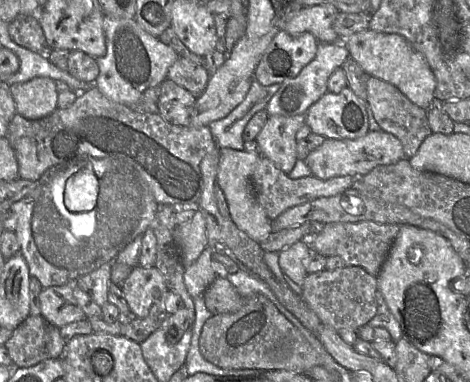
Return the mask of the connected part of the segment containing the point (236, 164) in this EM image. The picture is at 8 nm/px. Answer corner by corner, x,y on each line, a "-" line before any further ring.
220,148
217,184
223,191
228,205
230,219
251,239
260,244
272,232
271,222
264,208
259,204
251,185
251,176
259,156
245,151

